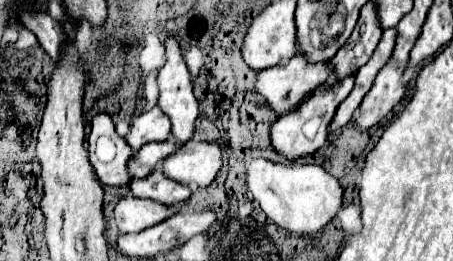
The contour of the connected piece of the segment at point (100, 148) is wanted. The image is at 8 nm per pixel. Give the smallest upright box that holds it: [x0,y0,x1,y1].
[88,113,134,185]

